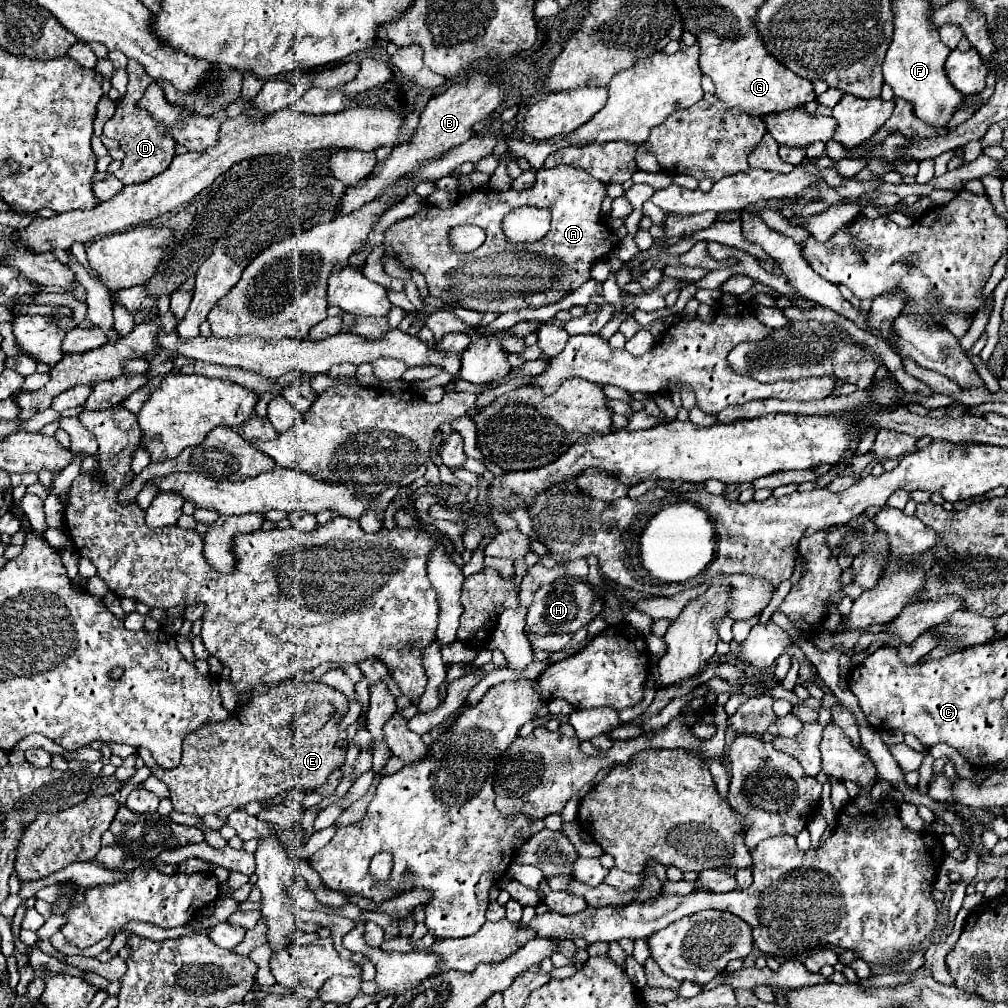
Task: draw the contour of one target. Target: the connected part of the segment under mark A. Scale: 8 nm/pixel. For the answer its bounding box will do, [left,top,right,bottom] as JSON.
[383,165,618,313]

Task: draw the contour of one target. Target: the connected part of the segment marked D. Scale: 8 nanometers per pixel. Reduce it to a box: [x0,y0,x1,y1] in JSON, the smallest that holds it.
[103,61,175,185]

